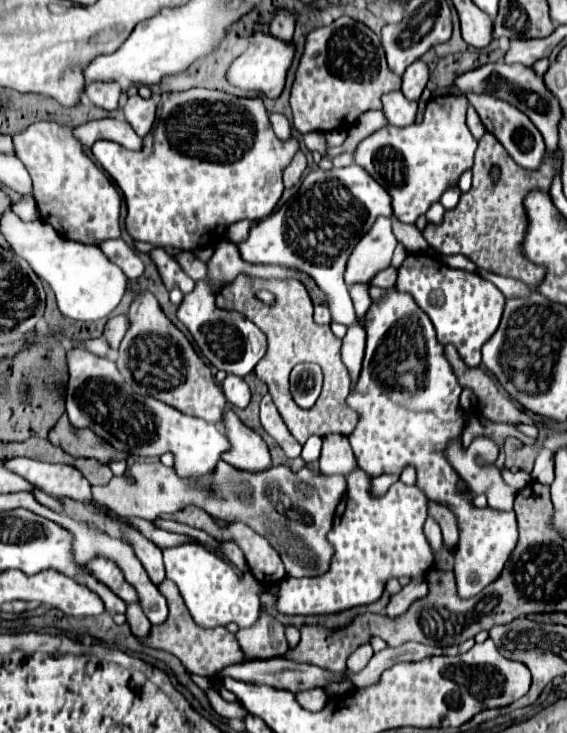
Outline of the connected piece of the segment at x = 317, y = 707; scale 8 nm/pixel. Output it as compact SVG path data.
M319 687L309 689L307 695L299 695L299 703L301 703L301 707L305 707L309 711L321 711L327 703L327 693Z

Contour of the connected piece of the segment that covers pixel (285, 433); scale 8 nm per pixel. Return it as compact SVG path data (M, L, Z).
M263 397L263 401L260 403L259 417L265 431L277 441L288 458L293 459L301 455L302 445L295 440L283 423L271 397Z

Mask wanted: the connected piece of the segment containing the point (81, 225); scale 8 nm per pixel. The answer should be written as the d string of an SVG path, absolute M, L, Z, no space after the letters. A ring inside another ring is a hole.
M39 121L15 135L13 141L17 157L33 179L33 197L43 221L63 237L85 245L121 237L121 197L111 179L83 153L81 143L71 133L63 133L57 123Z

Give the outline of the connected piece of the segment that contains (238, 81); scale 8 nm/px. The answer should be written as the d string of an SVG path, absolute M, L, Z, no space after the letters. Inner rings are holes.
M257 31L251 37L251 45L245 53L241 53L229 67L229 81L239 87L245 95L259 95L265 93L267 97L279 97L287 79L287 71L293 63L293 55L295 55L295 43L293 41L283 41L273 37L271 33L263 33Z

